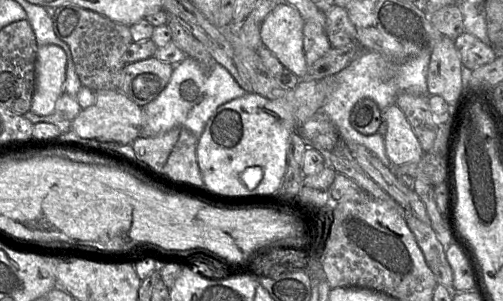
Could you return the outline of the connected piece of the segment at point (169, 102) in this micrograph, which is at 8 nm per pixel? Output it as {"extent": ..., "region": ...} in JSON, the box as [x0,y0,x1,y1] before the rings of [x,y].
{"extent":[140,56,246,137],"region":[[[186,56],[174,65],[165,89],[142,107],[143,130],[140,137],[156,136],[178,126],[185,127],[196,137],[200,137],[206,123],[218,107],[246,93],[222,65],[216,64],[210,72],[205,72],[196,60]]]}

